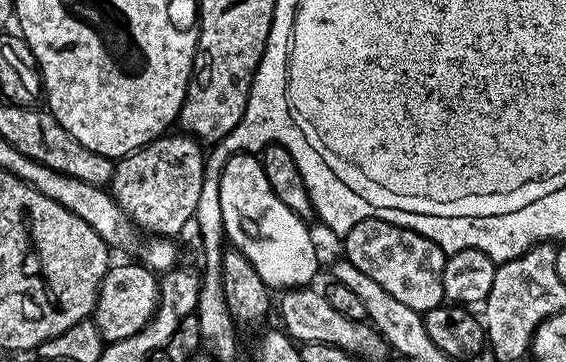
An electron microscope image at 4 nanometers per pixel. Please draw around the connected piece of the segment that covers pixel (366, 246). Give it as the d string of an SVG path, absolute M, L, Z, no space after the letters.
M370 218L353 224L353 228L349 228L349 232L342 235L341 242L343 242L344 252L347 253L344 254L346 261L351 262L353 268L365 272L365 276L369 276L369 280L381 284L381 288L385 288L385 292L389 292L389 296L401 300L401 304L409 304L409 308L420 312L444 305L443 273L445 272L447 255L433 240L429 240L418 234L417 231L404 226L394 226L385 220Z

